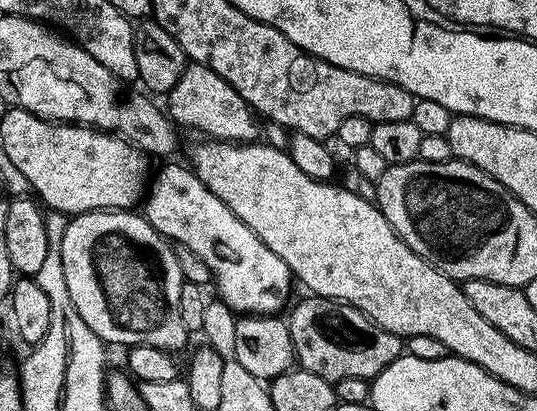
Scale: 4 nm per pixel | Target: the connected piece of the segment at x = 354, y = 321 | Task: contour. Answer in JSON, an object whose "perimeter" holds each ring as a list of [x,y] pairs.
{"perimeter":[[[308,294],[305,297],[297,304],[295,301],[286,316],[296,364],[303,371],[333,382],[344,378],[371,381],[379,372],[386,370],[390,362],[405,355],[405,337],[378,326],[352,304],[343,304],[325,296]]]}

